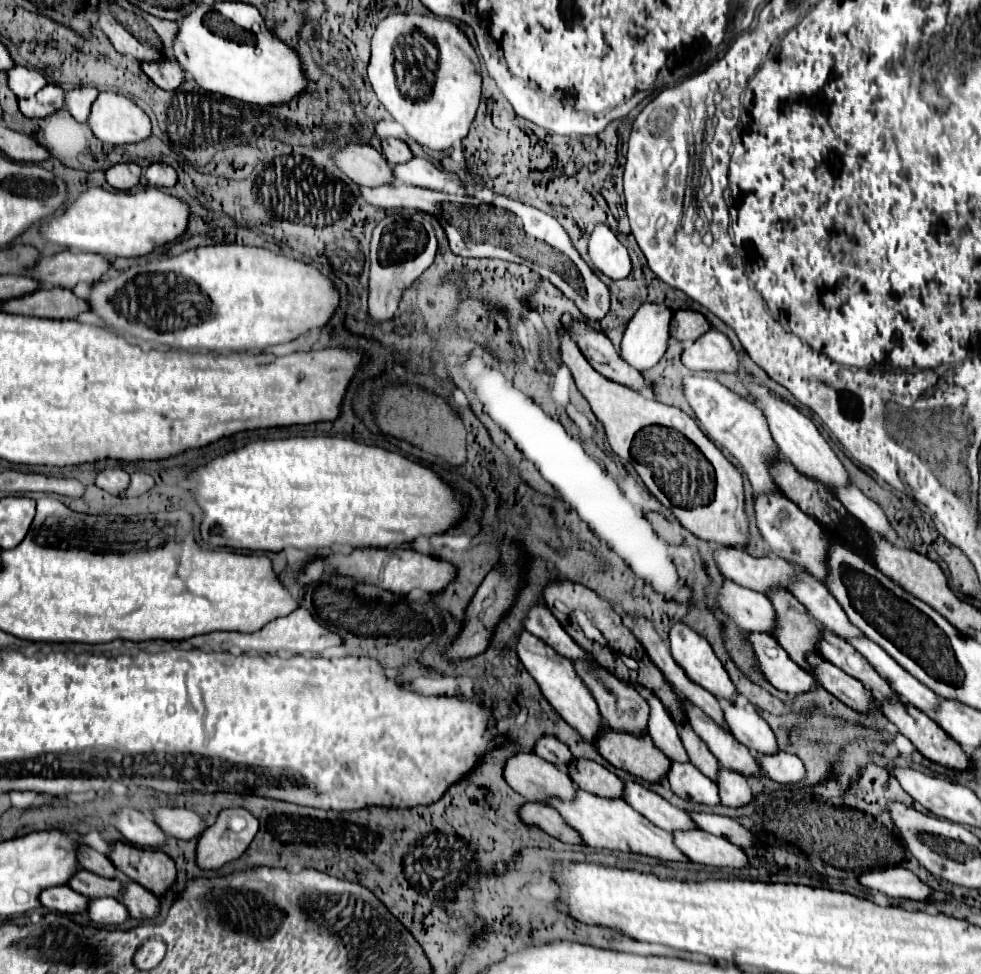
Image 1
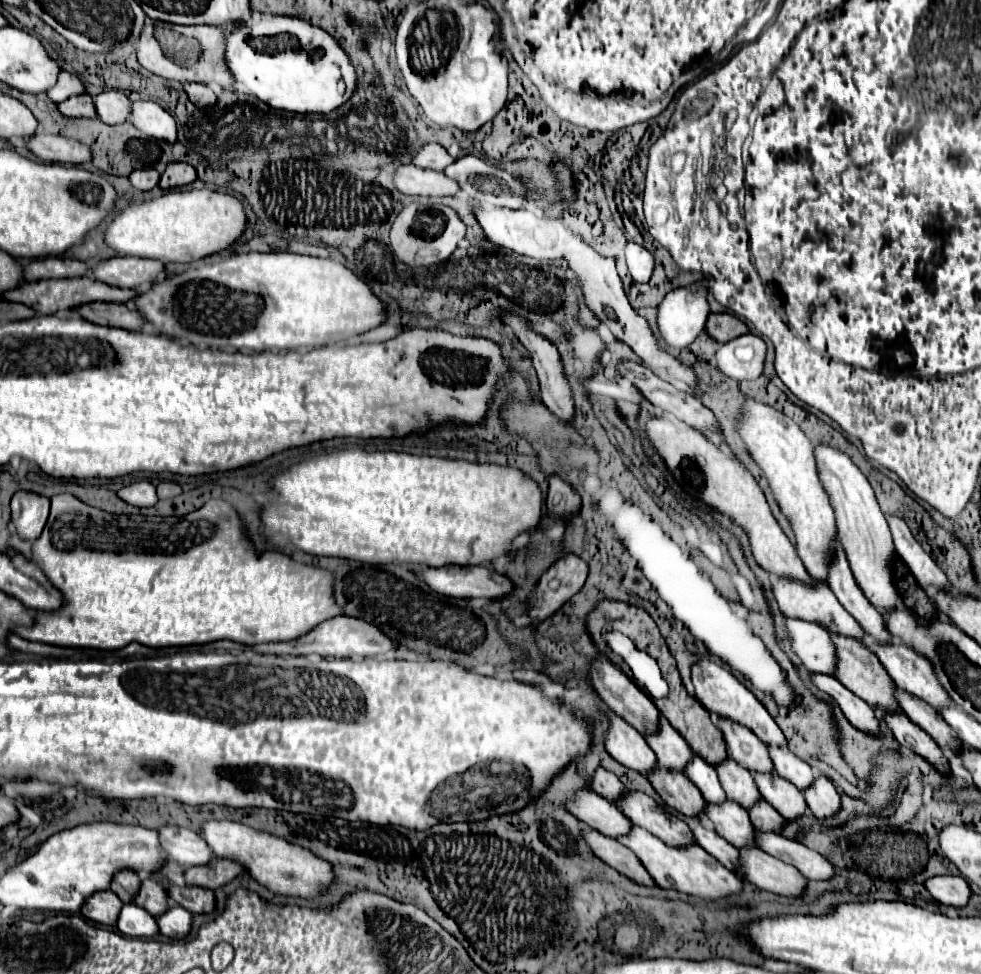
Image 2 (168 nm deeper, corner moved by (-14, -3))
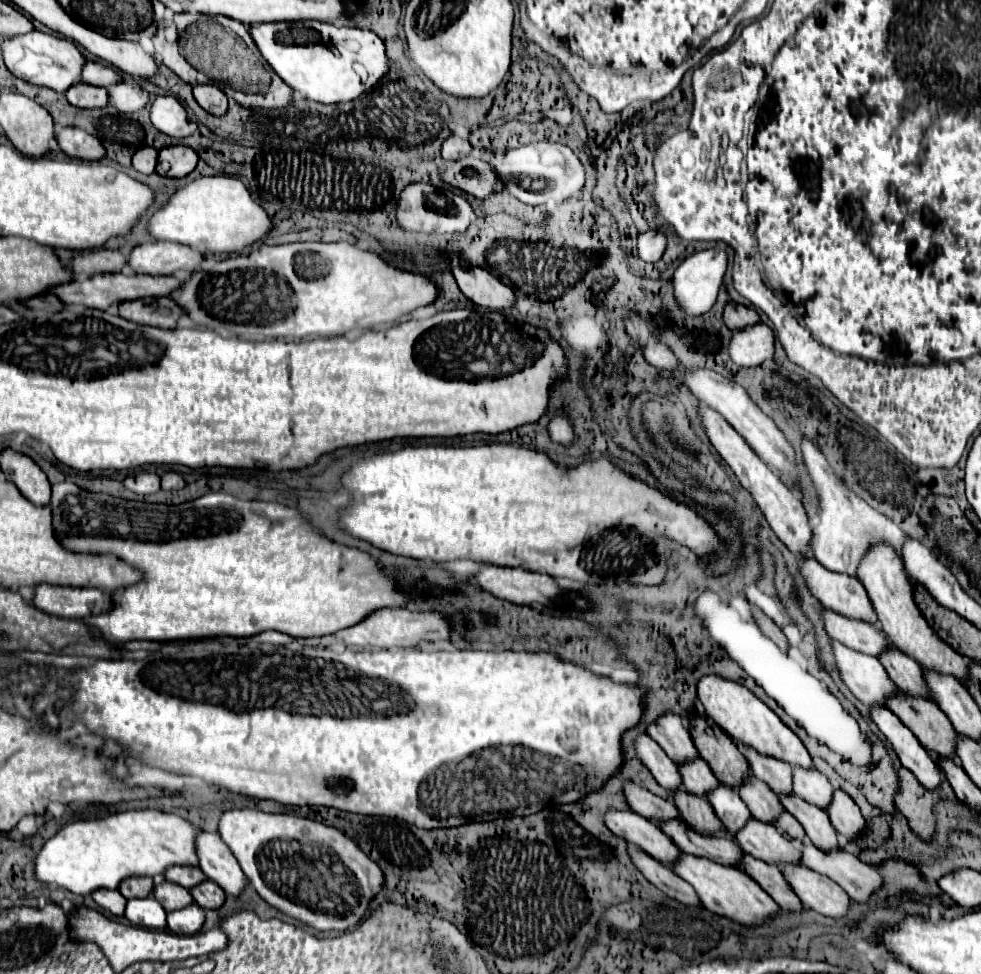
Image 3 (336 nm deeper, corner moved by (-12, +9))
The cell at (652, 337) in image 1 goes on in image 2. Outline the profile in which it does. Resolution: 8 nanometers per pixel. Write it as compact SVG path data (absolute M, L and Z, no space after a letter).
M696 282L666 294L658 306L658 326L666 346L682 350L704 330L706 316L710 314L708 288L708 282Z

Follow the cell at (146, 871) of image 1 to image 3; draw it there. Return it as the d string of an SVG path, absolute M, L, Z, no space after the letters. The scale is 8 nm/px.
M204 880L198 886L190 888L190 894L192 894L192 898L194 898L194 902L198 906L212 908L212 910L220 908L224 904L224 898L226 898L224 890L216 882L212 882L212 880Z

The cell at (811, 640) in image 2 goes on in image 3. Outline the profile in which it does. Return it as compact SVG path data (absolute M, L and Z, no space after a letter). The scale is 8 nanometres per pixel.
M830 638L830 646L842 682L860 702L884 706L886 696L898 690L886 676L884 666L880 664L880 660L876 660L876 656L868 656L864 652L848 648L834 638Z

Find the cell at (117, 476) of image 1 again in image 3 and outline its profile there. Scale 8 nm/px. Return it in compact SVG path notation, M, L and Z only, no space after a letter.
M138 472L130 474L124 480L124 486L136 494L156 494L160 490L160 478L150 472Z

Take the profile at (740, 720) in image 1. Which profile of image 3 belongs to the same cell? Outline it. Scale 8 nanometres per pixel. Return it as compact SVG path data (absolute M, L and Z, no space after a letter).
M794 766L792 770L792 786L798 796L816 804L818 808L826 808L828 800L832 798L832 784L830 780L816 768L802 768Z

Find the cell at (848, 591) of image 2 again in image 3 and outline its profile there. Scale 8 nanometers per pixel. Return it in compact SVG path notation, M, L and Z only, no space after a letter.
M892 642L884 646L878 660L900 690L912 696L924 696L924 692L920 692L920 666L916 664L916 660L898 650Z

